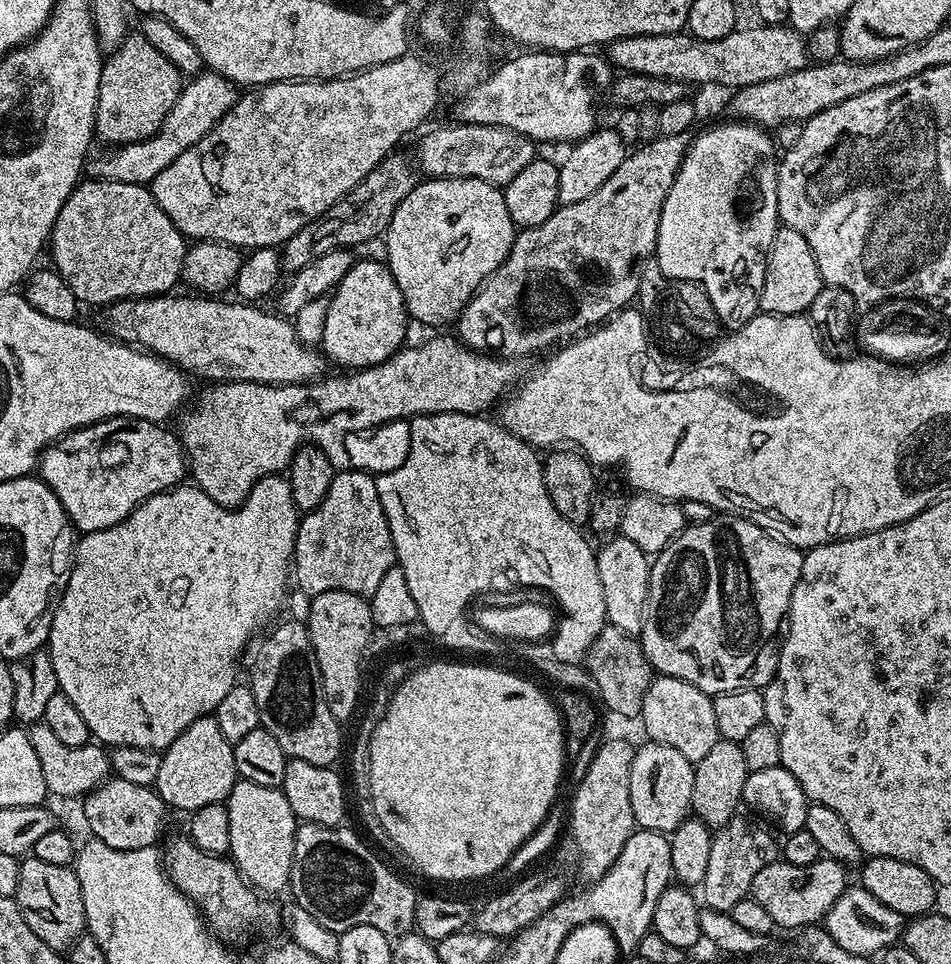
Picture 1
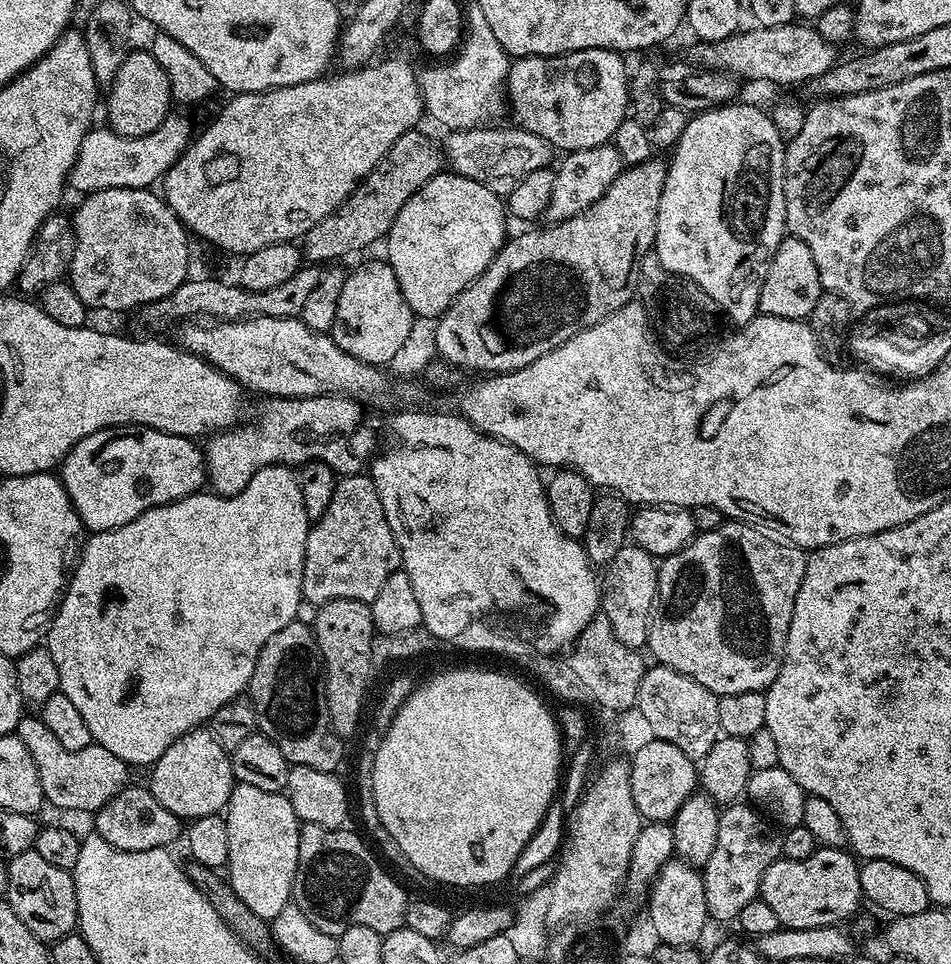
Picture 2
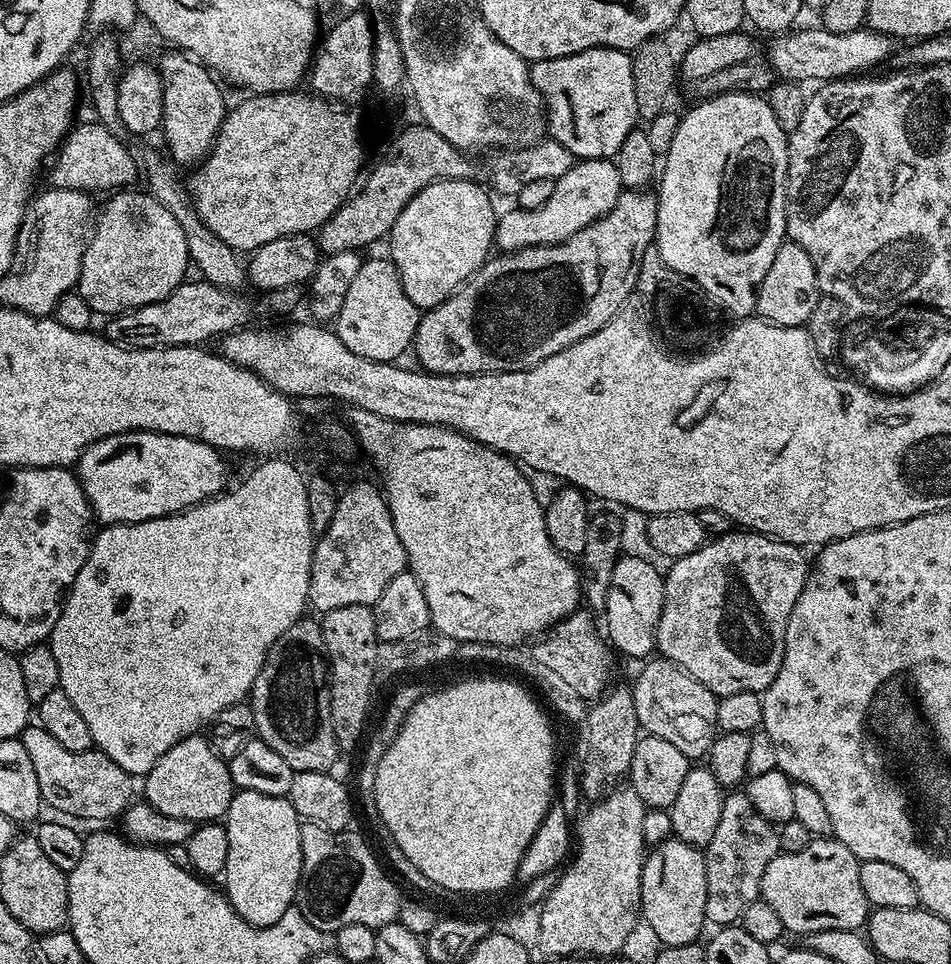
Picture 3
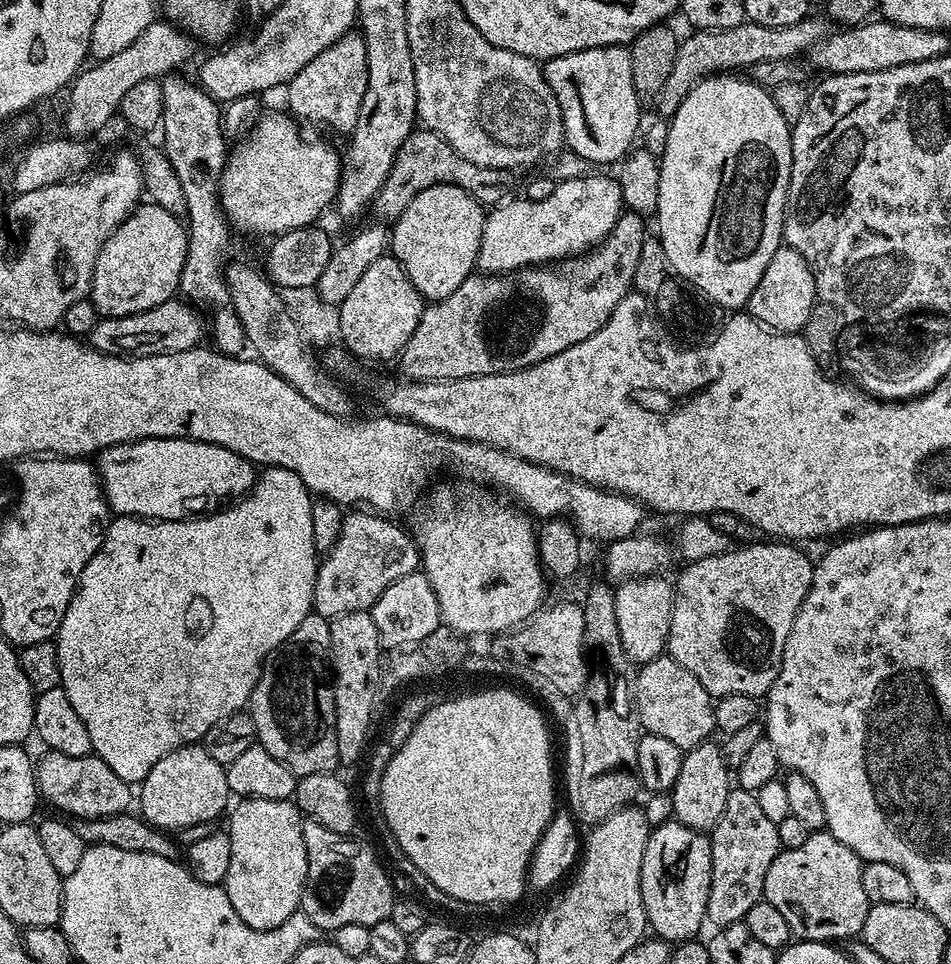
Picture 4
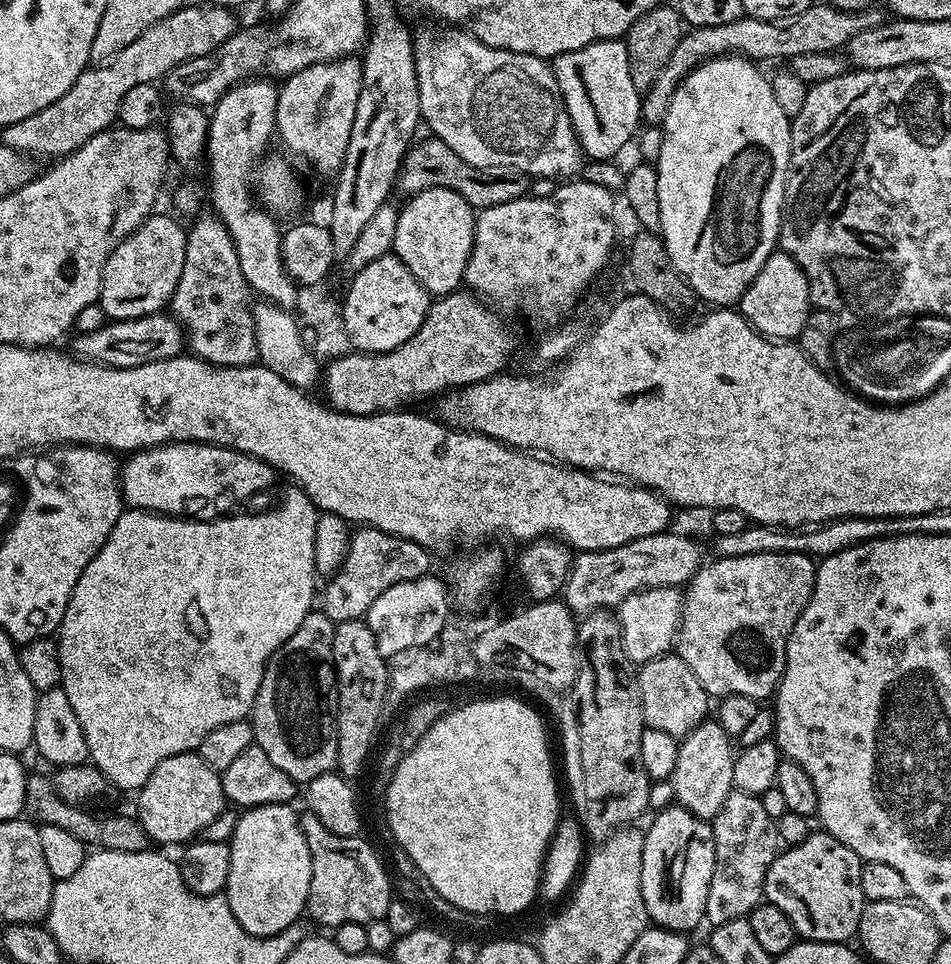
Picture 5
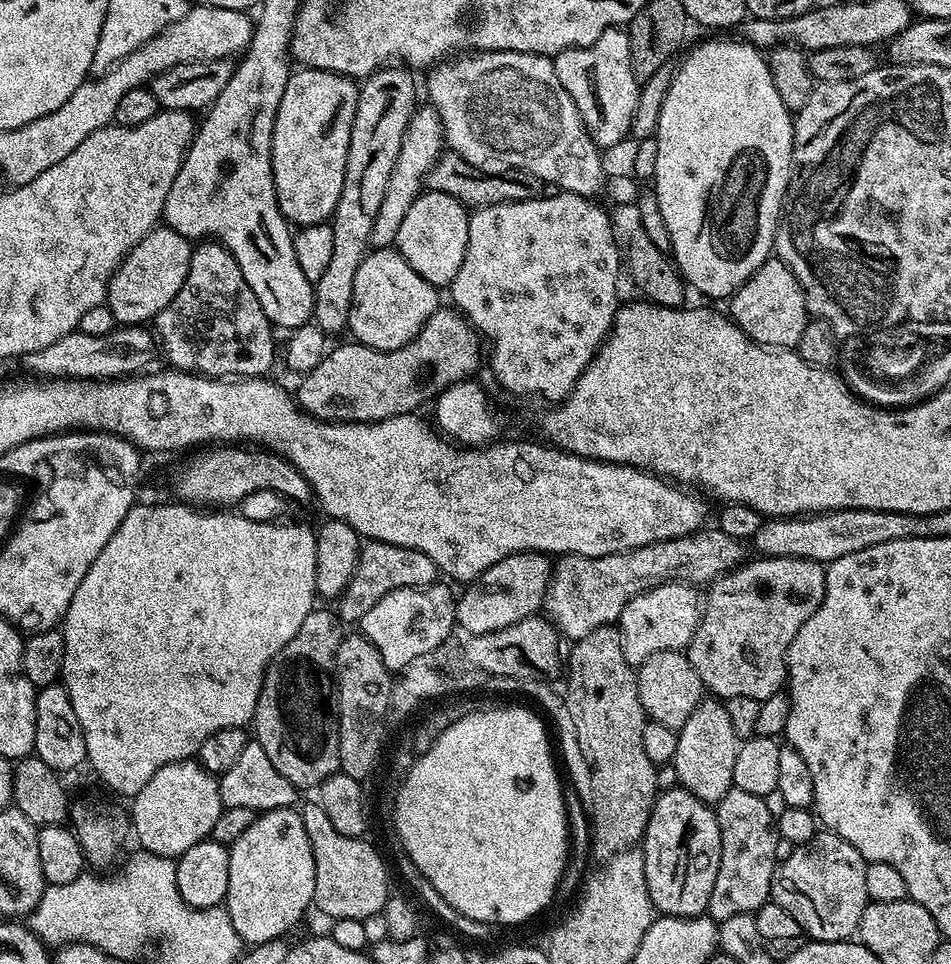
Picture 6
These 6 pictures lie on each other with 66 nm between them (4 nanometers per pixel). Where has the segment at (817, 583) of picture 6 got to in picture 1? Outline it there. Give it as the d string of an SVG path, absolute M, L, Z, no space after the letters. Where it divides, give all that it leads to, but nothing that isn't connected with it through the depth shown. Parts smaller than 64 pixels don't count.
M720 514L710 522L687 525L684 531L677 534L662 551L655 553L650 564L650 582L648 583L646 606L638 639L640 648L646 654L648 661L652 663L653 669L661 676L682 678L682 682L690 682L694 686L698 686L698 690L709 694L733 692L743 688L763 689L764 685L769 684L772 680L780 661L782 629L788 619L790 598L794 594L794 586L798 586L798 578L802 574L803 561L804 552L801 549L795 548L794 545L788 544L778 536L773 536L765 528L759 528L753 520L745 520L742 516Z

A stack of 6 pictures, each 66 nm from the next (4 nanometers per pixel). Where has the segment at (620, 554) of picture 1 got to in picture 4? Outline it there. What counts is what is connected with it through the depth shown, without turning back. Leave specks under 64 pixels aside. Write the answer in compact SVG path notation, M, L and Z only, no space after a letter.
M660 574L637 576L634 580L625 580L615 585L614 614L618 618L618 634L624 653L633 665L649 664L665 651L672 617L674 588L669 581L667 584L664 578Z

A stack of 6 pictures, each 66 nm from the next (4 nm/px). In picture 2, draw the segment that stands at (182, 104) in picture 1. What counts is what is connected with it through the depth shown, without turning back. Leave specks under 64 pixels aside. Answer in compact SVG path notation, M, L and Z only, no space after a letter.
M169 114L154 130L145 136L123 136L107 126L93 126L82 138L74 158L70 188L79 194L110 190L111 188L147 188L169 172L174 162L186 151L193 139L192 124L184 116Z

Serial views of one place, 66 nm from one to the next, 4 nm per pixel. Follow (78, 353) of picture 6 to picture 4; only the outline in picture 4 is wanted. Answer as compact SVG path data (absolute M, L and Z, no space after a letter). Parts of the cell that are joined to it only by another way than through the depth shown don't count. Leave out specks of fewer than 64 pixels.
M173 298L154 306L150 310L142 310L138 314L125 316L106 316L97 319L94 330L89 332L86 340L93 348L111 356L153 356L154 354L178 354L197 347L206 336L206 320L199 316L191 303L180 298Z

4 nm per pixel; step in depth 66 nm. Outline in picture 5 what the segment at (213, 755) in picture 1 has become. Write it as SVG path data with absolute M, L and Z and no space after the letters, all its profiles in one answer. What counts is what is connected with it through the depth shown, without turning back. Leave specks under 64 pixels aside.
M196 752L174 754L166 762L158 762L154 774L138 789L136 804L140 807L138 819L151 843L165 846L170 843L187 845L197 839L209 822L225 811L226 801L221 773L215 772Z

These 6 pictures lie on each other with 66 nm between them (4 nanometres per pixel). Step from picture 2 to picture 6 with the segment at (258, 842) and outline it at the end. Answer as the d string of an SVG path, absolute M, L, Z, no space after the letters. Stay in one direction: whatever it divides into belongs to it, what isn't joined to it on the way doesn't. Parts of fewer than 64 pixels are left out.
M290 807L259 813L256 820L250 822L246 830L242 830L242 838L231 844L228 853L230 886L226 907L230 914L230 922L234 922L234 930L238 930L241 940L245 945L255 946L287 937L287 932L303 918L304 911L313 907L314 854L310 850L310 838L306 838L306 826L302 826L299 811Z

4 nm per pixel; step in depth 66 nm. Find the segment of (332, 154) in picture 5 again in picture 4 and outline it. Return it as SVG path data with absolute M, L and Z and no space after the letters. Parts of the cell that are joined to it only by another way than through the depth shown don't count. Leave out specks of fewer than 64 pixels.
M356 30L347 32L334 42L334 46L326 46L318 58L306 62L306 66L302 66L302 70L298 70L298 74L288 81L287 111L305 125L325 124L336 132L351 133L358 122L358 110L362 110L367 78L368 58L363 35Z

